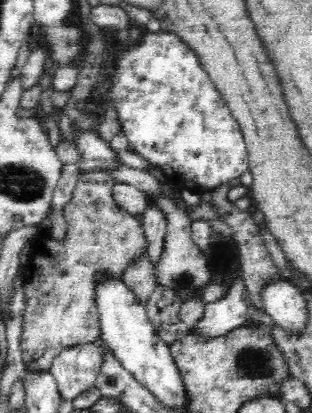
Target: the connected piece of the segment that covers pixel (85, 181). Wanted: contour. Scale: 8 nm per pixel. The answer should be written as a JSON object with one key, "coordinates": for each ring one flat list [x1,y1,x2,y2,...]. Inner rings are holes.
{"coordinates":[[95,170,85,175,80,175,73,191,73,198,62,212,68,226,67,237,62,242,54,241,47,235,41,235,32,246,32,254,28,265,25,266,23,291,25,308,23,311,23,323,21,323,21,337,19,337,19,350,21,360,25,364,24,373,47,372,52,361,64,349,83,342,94,343,99,339,100,323,98,309,96,308,95,273,104,271,112,277,122,277,123,269,137,257,146,255,146,235,143,227,138,223,138,217,117,206,113,198,113,187,117,182,113,180,112,173],[45,344,43,353,39,353,39,347]]}

